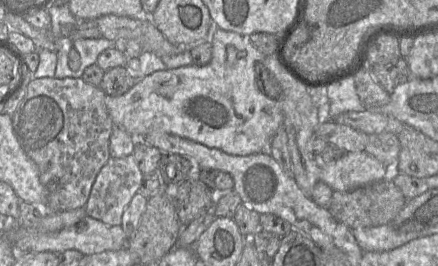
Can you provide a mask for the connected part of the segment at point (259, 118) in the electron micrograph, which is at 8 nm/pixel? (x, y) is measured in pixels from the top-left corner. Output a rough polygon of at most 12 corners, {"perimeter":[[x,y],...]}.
{"perimeter":[[218,29],[212,58],[106,96],[136,140],[162,131],[231,155],[283,124],[266,56]]}

